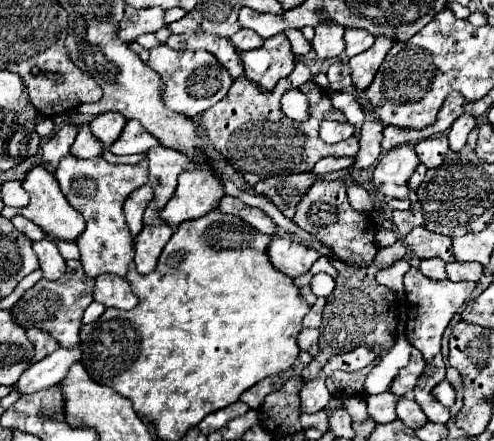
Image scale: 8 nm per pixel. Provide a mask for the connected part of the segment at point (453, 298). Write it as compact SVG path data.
M410 268L404 276L404 292L406 294L408 306L408 324L406 324L406 336L408 342L418 348L424 354L426 360L426 368L424 374L420 376L416 388L414 388L414 400L418 402L418 406L424 410L424 414L428 416L430 422L440 422L440 424L448 424L450 420L450 412L446 406L442 406L434 396L432 396L432 388L436 384L440 384L446 378L446 366L440 354L440 340L442 340L444 331L450 320L456 316L456 313L466 300L472 296L476 288L476 282L450 282L450 280L430 280L426 278L418 268Z

